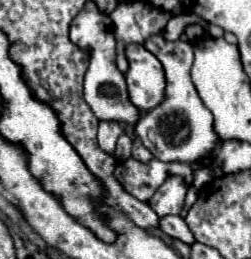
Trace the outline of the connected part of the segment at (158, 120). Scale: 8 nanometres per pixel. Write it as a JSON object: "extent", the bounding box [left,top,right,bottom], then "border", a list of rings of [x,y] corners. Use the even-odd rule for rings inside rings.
{"extent":[135,34,221,164],"border":[[[159,34],[145,40],[145,46],[163,62],[167,90],[165,102],[161,102],[157,108],[149,110],[145,116],[139,118],[139,122],[135,124],[135,134],[141,138],[143,146],[149,148],[151,154],[161,162],[187,162],[187,164],[213,162],[215,158],[213,152],[221,138],[215,132],[213,114],[203,106],[189,74],[193,64],[193,46],[183,40],[169,42]]]}

